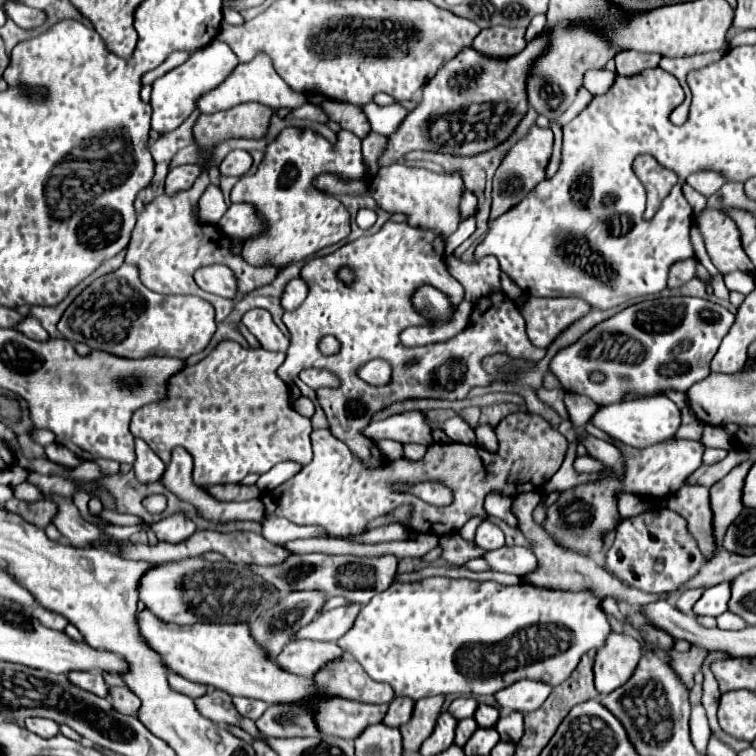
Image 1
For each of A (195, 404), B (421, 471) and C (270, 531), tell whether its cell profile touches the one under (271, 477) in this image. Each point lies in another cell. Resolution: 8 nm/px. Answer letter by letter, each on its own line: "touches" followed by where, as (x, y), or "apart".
A: touches (282, 462)
B: touches (287, 479)
C: apart

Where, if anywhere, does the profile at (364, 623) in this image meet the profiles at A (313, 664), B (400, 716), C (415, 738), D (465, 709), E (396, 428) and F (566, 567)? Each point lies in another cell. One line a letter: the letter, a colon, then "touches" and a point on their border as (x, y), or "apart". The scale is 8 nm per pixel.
A: touches (341, 648)
B: touches (406, 697)
C: touches (430, 696)
D: touches (467, 695)
E: apart
F: touches (562, 588)

